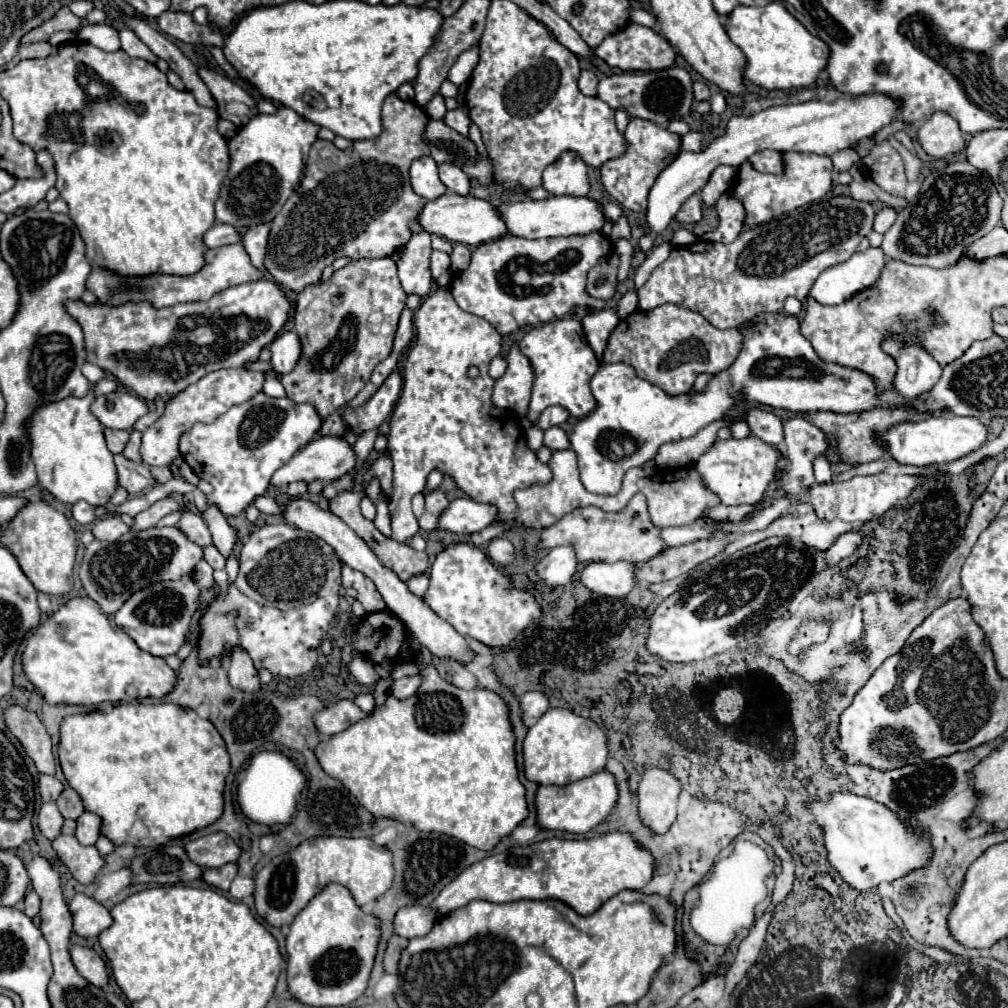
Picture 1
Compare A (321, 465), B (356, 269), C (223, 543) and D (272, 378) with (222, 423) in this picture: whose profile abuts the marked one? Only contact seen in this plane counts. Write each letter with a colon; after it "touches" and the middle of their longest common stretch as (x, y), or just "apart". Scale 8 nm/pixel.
A: touches (291, 458)
B: touches (307, 403)
C: touches (217, 509)
D: touches (272, 396)

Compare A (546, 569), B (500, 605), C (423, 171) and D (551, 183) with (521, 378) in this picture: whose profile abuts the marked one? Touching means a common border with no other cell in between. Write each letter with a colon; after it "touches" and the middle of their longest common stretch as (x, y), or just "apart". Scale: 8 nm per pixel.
A: apart
B: apart
C: apart
D: apart

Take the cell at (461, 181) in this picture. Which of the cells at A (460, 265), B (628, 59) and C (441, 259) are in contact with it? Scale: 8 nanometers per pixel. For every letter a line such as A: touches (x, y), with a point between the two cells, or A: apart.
A: apart
B: apart
C: apart

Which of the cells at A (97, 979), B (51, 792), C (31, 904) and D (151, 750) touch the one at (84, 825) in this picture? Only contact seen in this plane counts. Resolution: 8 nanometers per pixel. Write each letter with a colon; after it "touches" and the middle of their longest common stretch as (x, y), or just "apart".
A: apart
B: apart
C: apart
D: touches (97, 817)

